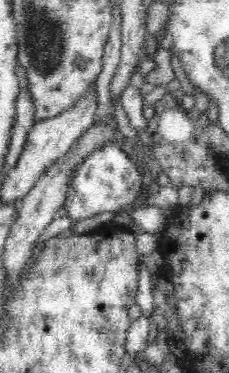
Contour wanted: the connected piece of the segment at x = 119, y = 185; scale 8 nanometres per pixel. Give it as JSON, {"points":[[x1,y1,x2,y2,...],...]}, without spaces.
{"points":[[119,143,103,145,90,153,76,168,63,204,70,220,92,218,101,212,116,212,128,204,132,205,132,202,138,198,142,189,139,162,130,159,120,145]]}

